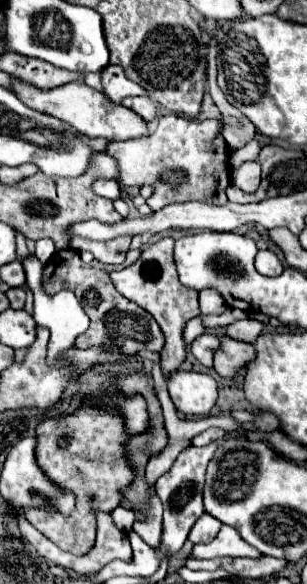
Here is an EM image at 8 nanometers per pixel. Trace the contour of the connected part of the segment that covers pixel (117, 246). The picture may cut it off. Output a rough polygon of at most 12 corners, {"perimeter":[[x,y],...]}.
{"perimeter":[[131,237],[105,243],[73,241],[75,251],[91,251],[101,263],[123,263]]}

